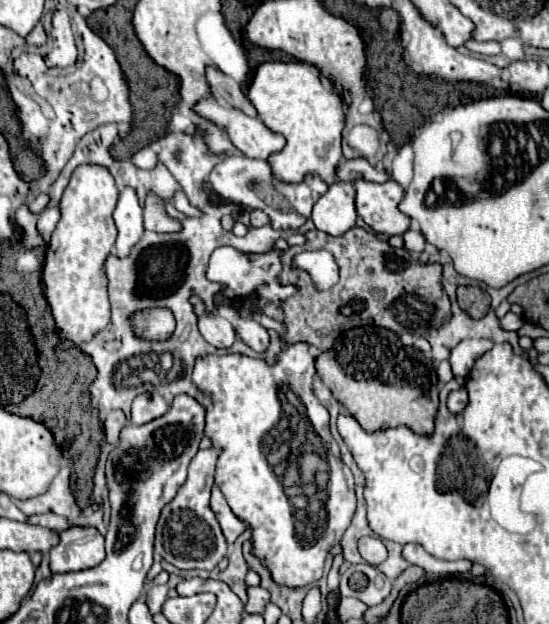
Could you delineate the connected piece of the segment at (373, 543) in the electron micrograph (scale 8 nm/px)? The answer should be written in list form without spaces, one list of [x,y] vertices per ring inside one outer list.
[[[362,537],[358,541],[358,547],[360,547],[360,555],[364,557],[364,561],[374,567],[378,567],[388,555],[382,539],[378,539],[378,537]]]

